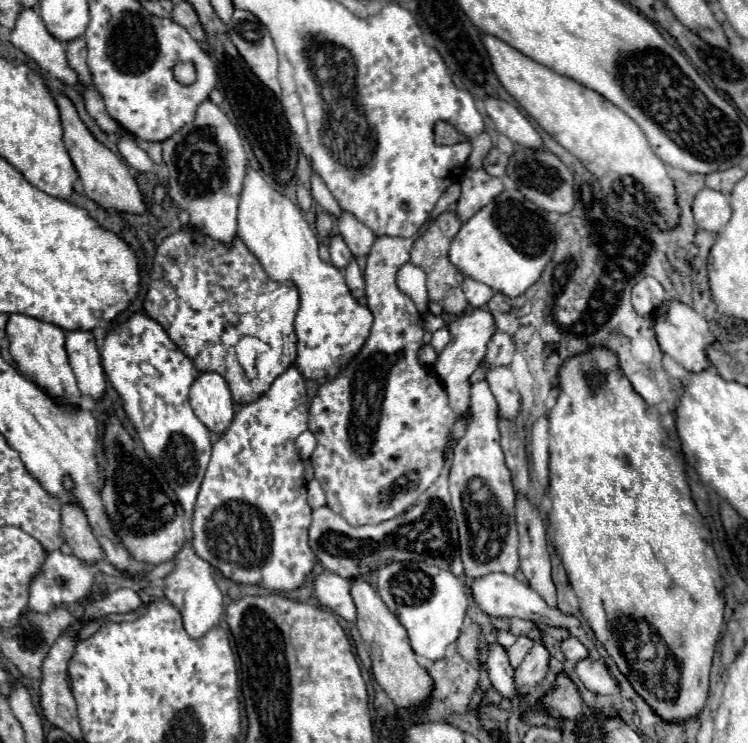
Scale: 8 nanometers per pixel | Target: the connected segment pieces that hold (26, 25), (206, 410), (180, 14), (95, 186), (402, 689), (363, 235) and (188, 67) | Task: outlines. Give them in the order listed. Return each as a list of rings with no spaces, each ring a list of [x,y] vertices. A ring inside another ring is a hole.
[[[22,9],[18,13],[16,25],[10,35],[10,43],[20,51],[24,51],[30,59],[34,59],[34,63],[50,77],[58,77],[60,81],[76,89],[82,89],[76,73],[68,69],[64,57],[64,45],[54,35],[48,33],[44,21],[36,11]]]
[[[202,373],[190,387],[194,415],[216,435],[222,435],[234,421],[230,389],[218,373]]]
[[[182,1],[174,7],[172,11],[172,19],[182,25],[196,41],[206,41],[206,35],[204,35],[204,29],[200,25],[200,19],[198,19],[198,13],[194,11],[194,7],[188,3],[188,1]]]
[[[56,95],[56,103],[60,109],[60,119],[62,119],[62,129],[64,129],[64,145],[70,153],[70,159],[82,179],[84,193],[90,197],[94,203],[98,203],[104,209],[116,209],[118,213],[132,213],[132,215],[142,215],[146,213],[146,203],[144,197],[134,181],[134,177],[128,171],[128,165],[114,155],[108,147],[98,143],[92,133],[86,129],[86,125],[80,121],[72,101],[64,95]]]
[[[362,577],[352,579],[350,595],[356,605],[356,627],[370,649],[372,673],[376,683],[386,691],[396,707],[412,707],[416,705],[416,701],[424,701],[424,697],[428,697],[428,689],[432,689],[432,681],[428,681],[428,673],[424,673],[424,667],[418,665],[408,641],[408,633],[400,625],[398,617],[384,605],[378,591]]]
[[[342,211],[340,219],[338,219],[338,233],[346,241],[346,245],[354,257],[368,255],[368,251],[376,239],[374,233],[348,211]]]
[[[176,63],[172,67],[174,71],[174,79],[182,85],[192,85],[196,81],[196,69],[194,69],[194,63]]]

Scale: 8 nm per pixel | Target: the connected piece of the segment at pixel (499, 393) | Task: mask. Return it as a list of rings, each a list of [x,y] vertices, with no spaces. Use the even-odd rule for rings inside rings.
[[[492,367],[486,371],[486,381],[492,389],[492,395],[498,401],[500,417],[516,419],[520,413],[520,393],[514,385],[514,375],[510,367]]]

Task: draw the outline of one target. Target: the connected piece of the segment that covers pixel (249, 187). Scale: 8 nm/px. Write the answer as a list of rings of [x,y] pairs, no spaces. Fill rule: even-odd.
[[[246,167],[236,233],[260,257],[268,277],[274,281],[292,279],[298,287],[300,309],[294,323],[298,335],[296,367],[306,379],[324,381],[334,377],[364,345],[372,327],[372,313],[350,295],[344,273],[318,257],[318,239],[304,221],[300,207],[270,187],[264,175],[252,167]]]

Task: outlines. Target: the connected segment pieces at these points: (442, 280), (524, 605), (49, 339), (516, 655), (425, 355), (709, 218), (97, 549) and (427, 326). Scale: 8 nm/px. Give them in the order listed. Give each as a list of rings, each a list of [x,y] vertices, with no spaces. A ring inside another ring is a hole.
[[[444,211],[440,213],[432,223],[430,227],[426,229],[426,233],[422,233],[414,245],[412,245],[412,251],[410,251],[410,261],[424,269],[426,273],[426,285],[428,285],[428,297],[430,301],[436,301],[442,305],[444,313],[452,315],[452,317],[458,317],[466,311],[468,303],[466,303],[466,297],[462,293],[462,281],[464,281],[464,275],[450,263],[448,259],[448,247],[452,243],[452,237],[458,233],[462,221],[460,217],[454,213],[454,211]]]
[[[488,573],[480,579],[474,581],[472,585],[472,595],[476,599],[476,603],[480,605],[480,609],[492,617],[518,617],[518,619],[526,619],[532,621],[536,625],[550,625],[550,627],[560,627],[560,629],[568,629],[572,637],[580,639],[588,651],[590,651],[590,659],[600,659],[600,653],[592,641],[592,637],[584,631],[582,623],[578,617],[574,615],[566,615],[562,613],[558,607],[550,607],[530,585],[518,581],[514,575],[506,575],[506,573]]]
[[[12,313],[6,323],[6,335],[10,341],[10,347],[8,347],[10,355],[14,363],[18,365],[18,369],[28,379],[36,381],[36,385],[40,385],[42,389],[48,389],[48,393],[56,393],[60,401],[68,397],[68,401],[80,403],[80,391],[76,387],[76,377],[72,369],[68,369],[68,357],[64,353],[64,337],[66,337],[64,329],[38,321],[28,315],[22,315],[22,313]]]
[[[520,635],[518,637],[518,641],[508,649],[508,657],[510,657],[510,665],[516,669],[520,663],[522,663],[522,659],[524,659],[524,655],[530,651],[530,647],[532,647],[532,639],[530,637],[524,637],[524,635]]]
[[[424,345],[424,347],[420,349],[420,363],[422,363],[424,367],[432,367],[432,365],[436,363],[436,359],[438,359],[438,355],[436,355],[436,351],[432,349],[432,345]]]
[[[706,187],[694,197],[692,213],[694,213],[694,221],[700,229],[720,231],[730,217],[730,203],[728,203],[726,195]]]
[[[76,503],[62,505],[62,535],[64,541],[72,547],[72,553],[80,561],[88,565],[104,561],[104,551],[96,541],[96,537],[92,535],[92,531],[88,529],[84,511]]]
[[[430,312],[424,314],[423,320],[423,326],[425,331],[430,333],[434,333],[445,326],[445,322],[442,316],[433,315]]]

